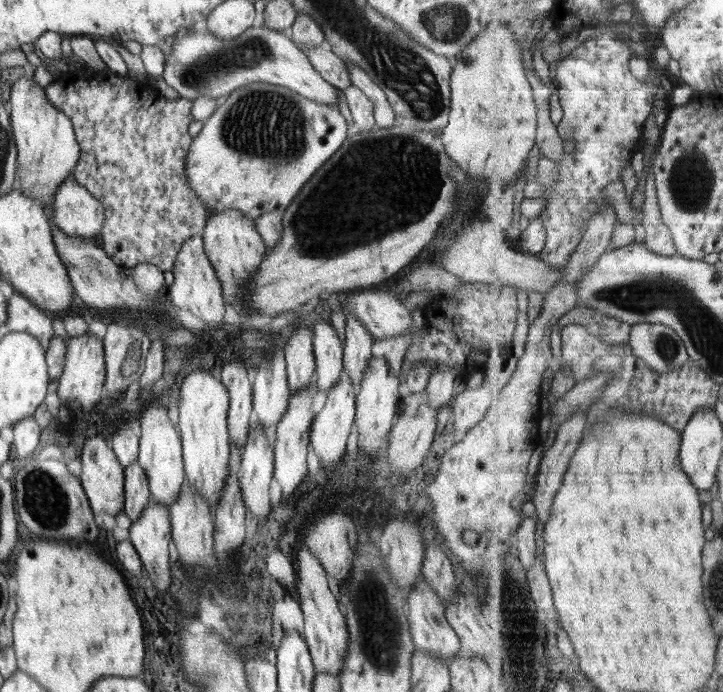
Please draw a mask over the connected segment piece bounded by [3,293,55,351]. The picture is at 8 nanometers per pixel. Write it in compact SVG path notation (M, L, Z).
M15 293L7 301L7 320L3 331L28 332L36 336L42 349L46 351L52 336L55 336L52 321L50 315L40 311L26 298Z

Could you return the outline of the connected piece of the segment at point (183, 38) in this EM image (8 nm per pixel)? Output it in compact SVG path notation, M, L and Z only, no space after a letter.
M198 26L194 32L176 34L176 40L174 40L172 48L165 55L164 74L162 78L168 86L172 86L178 92L180 97L190 100L203 95L217 99L220 96L230 94L233 89L238 89L238 87L254 82L264 82L289 88L310 100L316 100L318 104L337 106L341 91L330 84L330 82L327 82L314 69L308 55L291 39L289 33L272 30L264 26L247 28L240 36L229 41L216 38L210 30L203 26Z

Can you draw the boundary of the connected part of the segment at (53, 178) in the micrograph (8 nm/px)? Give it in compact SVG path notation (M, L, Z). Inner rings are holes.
M26 63L26 74L12 85L9 99L12 112L10 118L3 119L11 127L16 142L22 180L19 190L45 206L53 200L60 184L74 172L80 158L80 145L72 121L48 100L44 88L33 81L34 68L34 65Z

